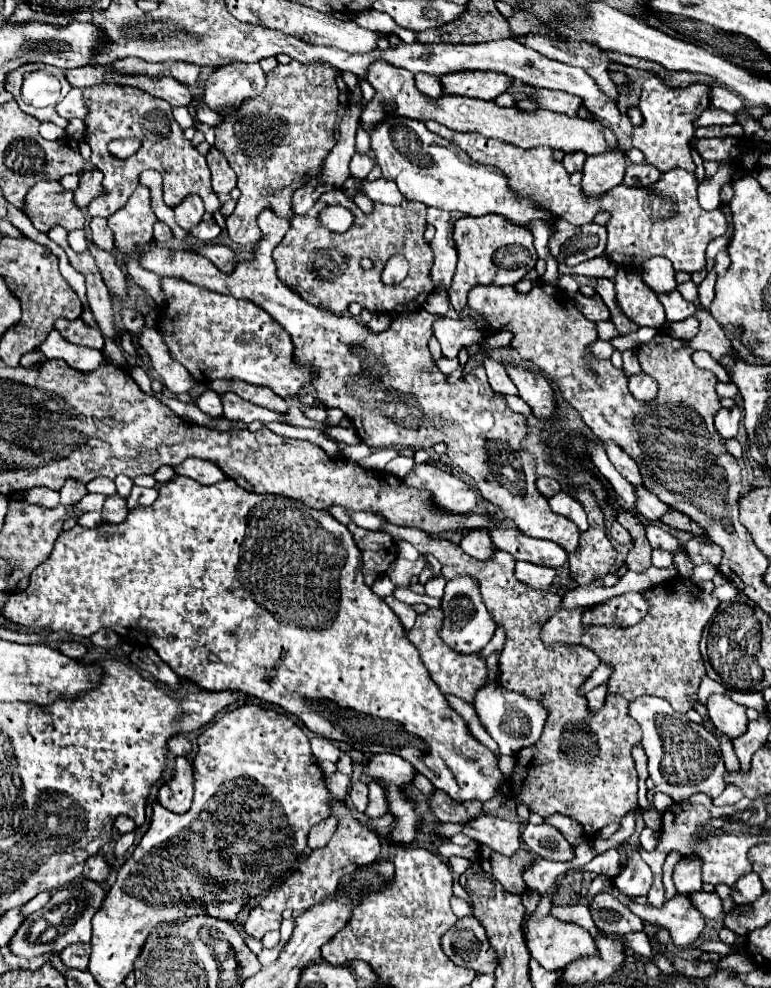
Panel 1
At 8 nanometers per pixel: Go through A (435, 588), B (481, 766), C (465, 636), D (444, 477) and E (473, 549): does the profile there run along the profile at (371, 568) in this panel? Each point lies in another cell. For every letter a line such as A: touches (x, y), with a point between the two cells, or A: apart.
A: apart
B: touches (356, 545)
C: apart
D: apart
E: apart

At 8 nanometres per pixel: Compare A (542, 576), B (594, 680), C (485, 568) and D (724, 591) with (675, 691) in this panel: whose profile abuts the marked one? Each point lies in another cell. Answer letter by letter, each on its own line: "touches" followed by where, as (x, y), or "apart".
A: apart
B: touches (610, 667)
C: touches (567, 645)
D: touches (717, 598)

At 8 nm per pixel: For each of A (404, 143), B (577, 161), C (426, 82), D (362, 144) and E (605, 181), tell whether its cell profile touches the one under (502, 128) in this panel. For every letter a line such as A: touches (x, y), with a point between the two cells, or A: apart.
A: touches (398, 115)
B: touches (577, 152)
C: touches (422, 92)
D: touches (363, 127)
E: touches (608, 151)

